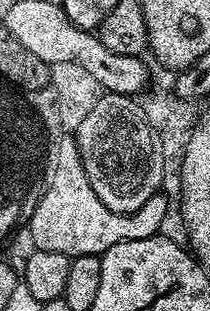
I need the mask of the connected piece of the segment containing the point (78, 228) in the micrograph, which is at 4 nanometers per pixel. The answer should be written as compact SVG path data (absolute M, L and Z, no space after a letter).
M65 159L59 163L53 180L54 185L51 185L41 209L28 217L34 249L60 251L71 259L80 255L101 255L108 251L108 247L116 247L116 243L159 236L161 229L158 228L166 221L166 197L162 191L154 193L152 199L134 213L117 213L104 207L96 191L92 191L92 183L88 183L88 175L77 159Z

